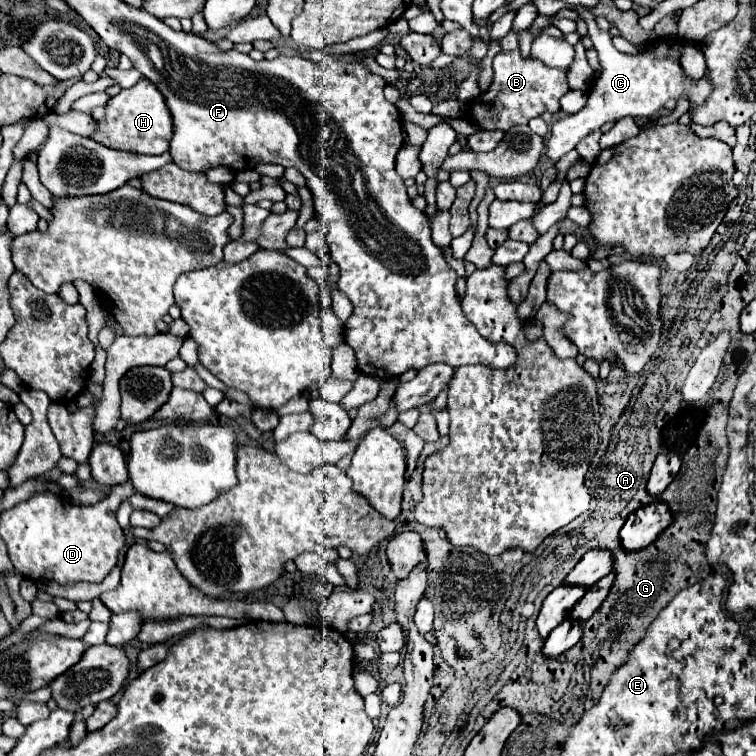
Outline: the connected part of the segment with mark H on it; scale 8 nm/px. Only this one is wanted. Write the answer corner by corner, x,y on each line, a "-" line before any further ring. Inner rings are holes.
144,77
134,87
122,89
116,97
108,101
106,117
98,123
98,127
100,131
96,133
96,139
102,145
146,155
162,155
164,151
168,151
170,139
174,135
174,121
166,105
166,97
158,91
156,85
152,85
152,81

